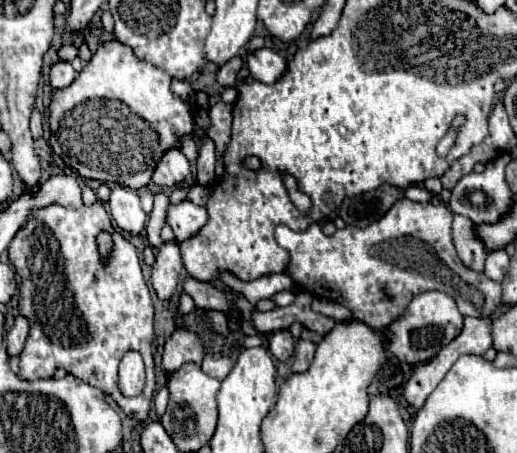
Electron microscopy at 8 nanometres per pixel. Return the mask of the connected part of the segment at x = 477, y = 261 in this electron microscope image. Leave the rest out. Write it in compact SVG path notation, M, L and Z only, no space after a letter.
M454 215L452 237L454 237L458 257L466 263L466 267L470 267L474 271L482 271L484 259L486 259L486 245L476 235L474 221L464 215Z

